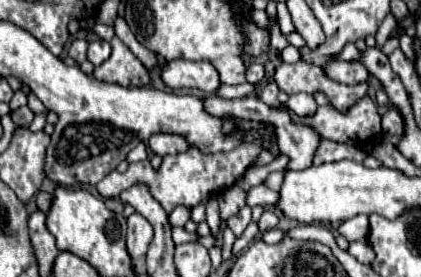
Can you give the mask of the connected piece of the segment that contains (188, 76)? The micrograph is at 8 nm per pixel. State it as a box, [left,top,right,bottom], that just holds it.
[163,61,221,93]

